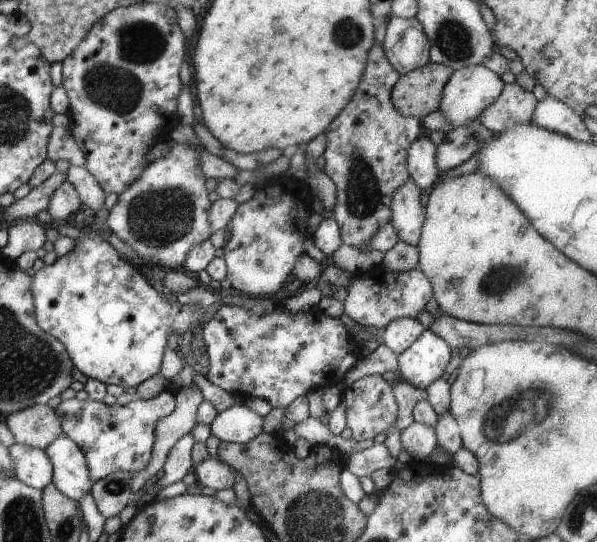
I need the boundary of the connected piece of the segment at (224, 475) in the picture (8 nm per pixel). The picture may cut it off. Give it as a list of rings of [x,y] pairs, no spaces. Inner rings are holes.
[[[209,455],[206,460],[195,465],[197,482],[202,486],[209,486],[214,490],[224,490],[232,488],[235,482],[235,473],[227,462],[222,462],[219,458]]]

